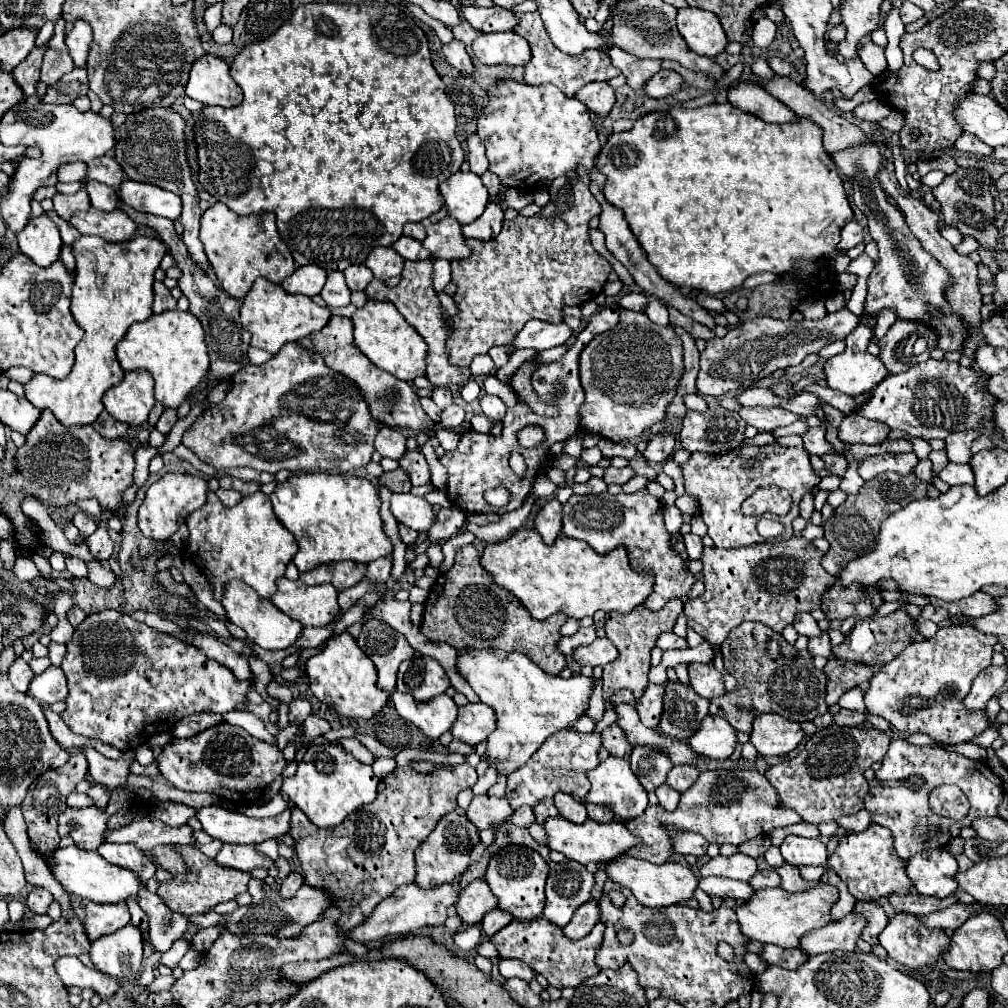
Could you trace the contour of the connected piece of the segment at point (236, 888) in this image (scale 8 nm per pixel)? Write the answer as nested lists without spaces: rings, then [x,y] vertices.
[[[180,846],[178,850],[182,850],[182,856],[186,858],[186,864],[190,866],[190,874],[186,874],[186,878],[176,876],[172,882],[162,882],[160,884],[158,896],[166,902],[166,906],[170,910],[174,910],[178,914],[184,914],[184,916],[204,914],[204,912],[210,912],[216,904],[234,900],[236,894],[248,890],[248,882],[252,878],[250,872],[220,866],[216,860],[206,858],[198,848],[192,848],[192,846]]]

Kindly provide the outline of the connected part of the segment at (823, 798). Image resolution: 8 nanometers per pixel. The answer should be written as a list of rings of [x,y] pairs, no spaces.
[[[832,724],[812,734],[796,756],[772,766],[766,772],[766,778],[778,790],[782,806],[798,812],[804,822],[832,822],[840,816],[850,816],[864,808],[864,796],[870,790],[864,772],[886,756],[888,746],[890,736],[882,730],[868,726],[848,728]]]

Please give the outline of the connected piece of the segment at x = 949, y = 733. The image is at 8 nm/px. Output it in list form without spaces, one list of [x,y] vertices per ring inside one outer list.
[[[970,626],[940,628],[934,638],[914,642],[898,658],[880,666],[866,690],[870,714],[886,718],[898,732],[924,732],[944,744],[968,742],[980,732],[976,714],[968,714],[962,698],[970,692],[972,680],[990,666],[992,646],[998,640]]]

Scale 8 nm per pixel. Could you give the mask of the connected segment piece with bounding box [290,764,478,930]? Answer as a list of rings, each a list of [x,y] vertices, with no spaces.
[[[470,764],[442,766],[430,774],[418,774],[410,766],[396,768],[380,780],[378,798],[354,810],[338,828],[318,828],[300,808],[292,808],[290,836],[296,840],[304,880],[334,896],[342,910],[338,922],[342,928],[358,926],[398,886],[414,882],[416,848],[430,836],[438,820],[456,808],[458,792],[472,788],[476,780]]]

